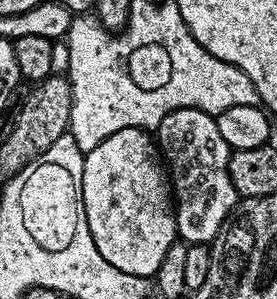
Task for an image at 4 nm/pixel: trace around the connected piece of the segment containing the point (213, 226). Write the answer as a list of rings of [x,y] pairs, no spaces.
[[[200,109],[173,111],[161,119],[157,144],[171,179],[178,240],[187,245],[205,245],[214,241],[240,200],[239,192],[233,187],[233,179],[229,179],[232,149],[225,139],[221,139],[215,117]]]

